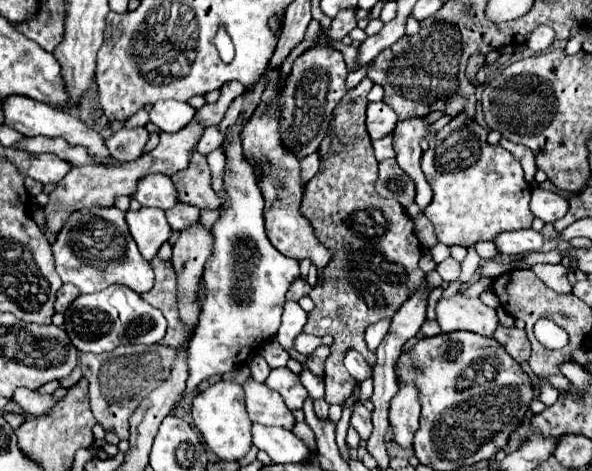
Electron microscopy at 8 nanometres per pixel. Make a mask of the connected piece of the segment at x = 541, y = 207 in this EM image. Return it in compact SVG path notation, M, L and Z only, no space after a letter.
M542 187L532 191L532 201L530 201L530 211L534 217L542 219L544 223L554 223L556 219L564 217L568 211L568 201L556 191L546 191Z

